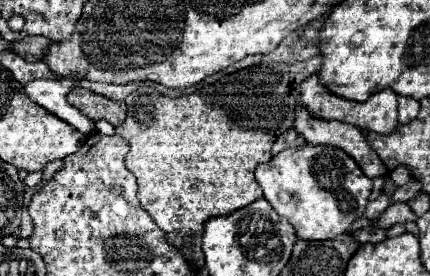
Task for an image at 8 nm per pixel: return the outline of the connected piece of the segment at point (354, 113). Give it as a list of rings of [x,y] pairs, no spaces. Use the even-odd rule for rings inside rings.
[[[310,76],[302,84],[302,94],[300,94],[300,104],[310,112],[314,118],[322,120],[338,120],[344,124],[354,124],[362,130],[372,130],[378,134],[392,134],[398,126],[398,114],[396,114],[396,94],[390,88],[384,88],[382,92],[376,92],[370,100],[366,102],[352,102],[352,100],[340,100],[338,96],[332,96],[320,82],[318,76]]]

